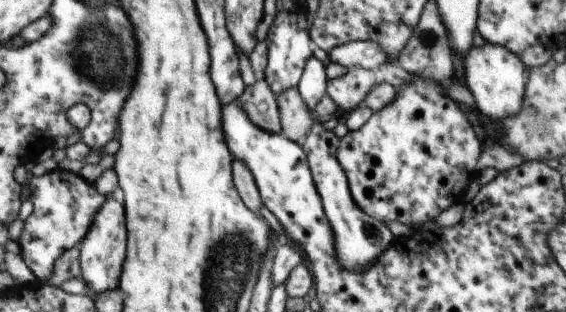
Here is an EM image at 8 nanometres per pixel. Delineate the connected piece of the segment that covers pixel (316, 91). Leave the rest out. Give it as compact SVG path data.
M314 57L308 59L306 67L304 67L304 73L298 81L298 91L300 91L300 97L304 99L306 107L310 109L310 115L314 117L314 109L316 105L320 103L320 99L326 95L326 87L328 87L328 79L324 75L324 69L326 65L322 65L320 61L316 61Z

